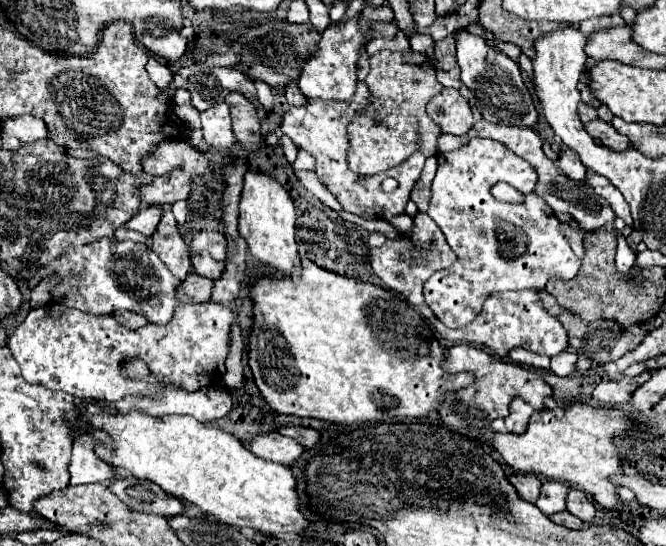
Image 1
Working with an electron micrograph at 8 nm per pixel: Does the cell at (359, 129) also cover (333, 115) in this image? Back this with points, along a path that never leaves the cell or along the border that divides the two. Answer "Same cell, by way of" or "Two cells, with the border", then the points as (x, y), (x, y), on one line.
Two cells, with the border (370, 90), (372, 103), (369, 110), (355, 117), (349, 125), (351, 146), (348, 162), (350, 168)

